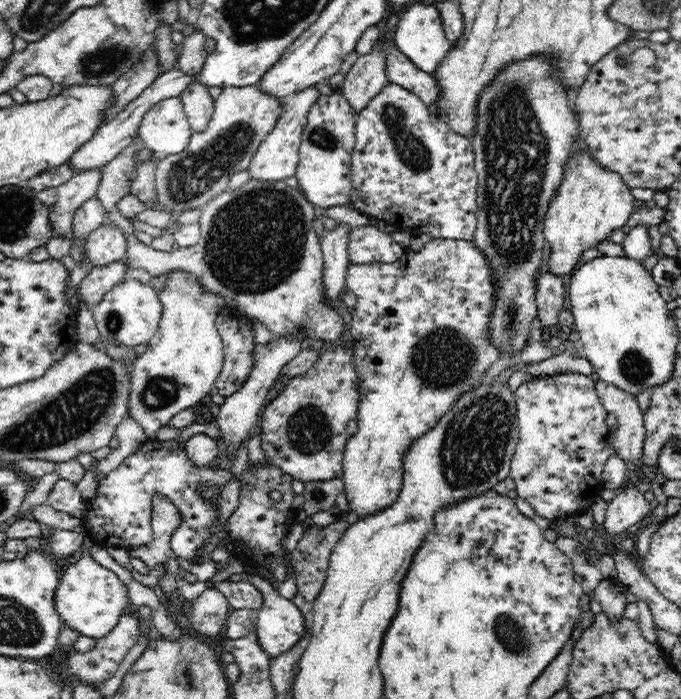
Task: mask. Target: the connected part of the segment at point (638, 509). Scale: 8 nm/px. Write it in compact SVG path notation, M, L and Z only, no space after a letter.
M632 484L618 493L607 504L607 511L603 521L605 532L608 536L618 536L650 512L650 506L644 494L634 489Z

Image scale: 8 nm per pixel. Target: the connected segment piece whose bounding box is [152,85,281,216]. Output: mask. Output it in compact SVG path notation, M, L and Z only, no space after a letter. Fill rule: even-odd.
M258 85L245 87L222 88L220 95L214 102L213 114L206 130L193 131L186 148L174 154L162 155L157 160L155 168L156 201L152 202L157 209L166 210L177 216L184 211L203 208L206 203L220 193L229 191L229 182L233 174L249 168L254 153L264 140L264 137L273 129L280 116L281 102L278 99L264 94Z

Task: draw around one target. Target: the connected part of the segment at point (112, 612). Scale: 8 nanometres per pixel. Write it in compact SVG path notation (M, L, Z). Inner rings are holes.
M76 557L65 563L59 576L58 588L54 592L54 609L66 626L78 634L98 639L106 636L120 620L120 614L128 608L126 585L115 572L104 568L94 559Z

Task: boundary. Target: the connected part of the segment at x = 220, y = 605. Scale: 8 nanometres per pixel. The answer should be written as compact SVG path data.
M209 587L204 592L202 592L198 598L193 601L194 606L190 608L190 618L192 618L192 628L194 632L201 636L202 638L212 638L216 634L220 634L220 630L224 628L227 623L229 602L228 599L215 587Z

